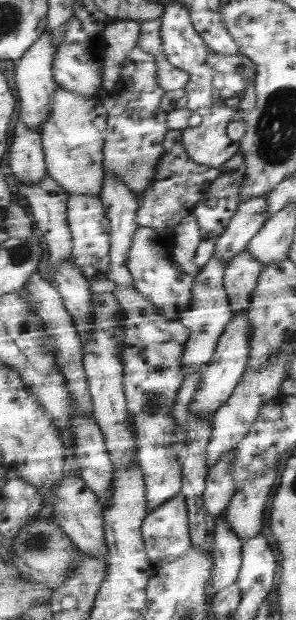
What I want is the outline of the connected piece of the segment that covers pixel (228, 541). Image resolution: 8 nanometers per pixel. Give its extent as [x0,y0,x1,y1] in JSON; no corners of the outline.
[208,509,244,597]

